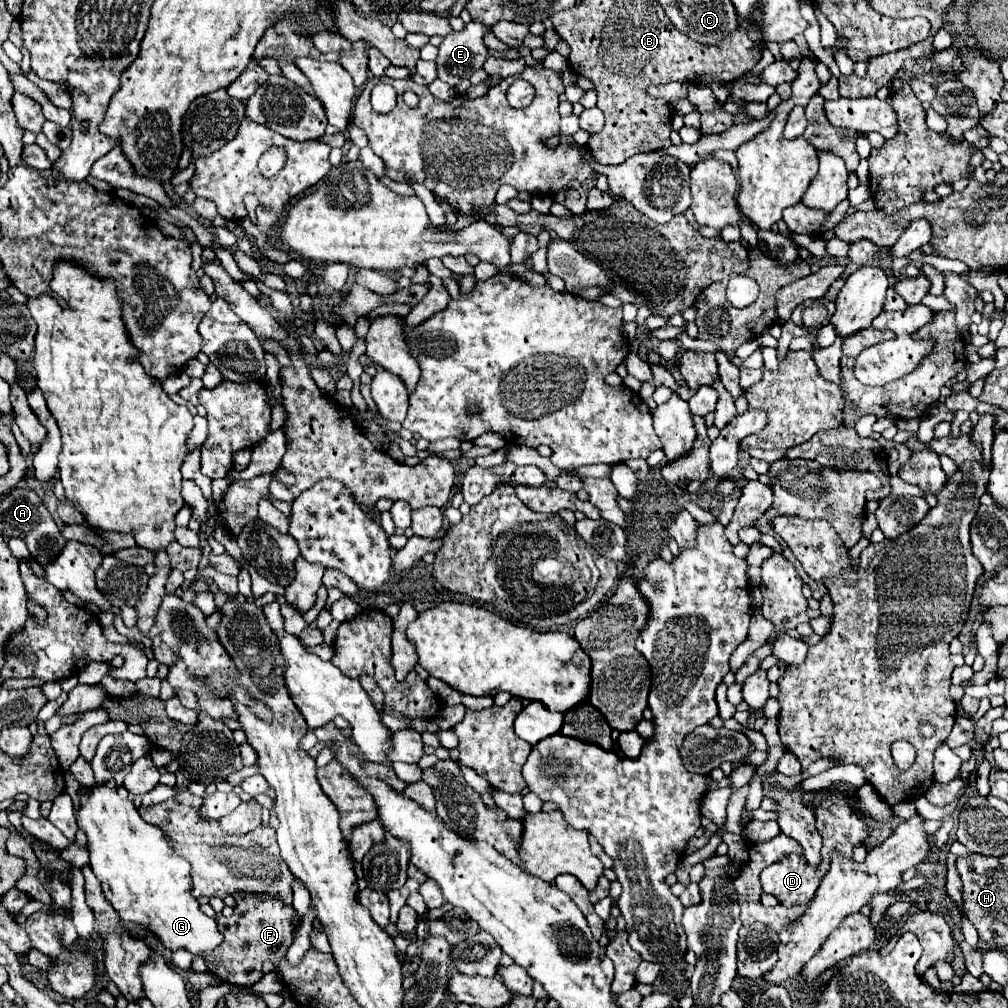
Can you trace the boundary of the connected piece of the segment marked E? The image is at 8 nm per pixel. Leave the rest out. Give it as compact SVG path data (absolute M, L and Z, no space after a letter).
M472 21L460 33L450 33L440 43L440 53L436 57L438 79L456 87L462 79L468 79L476 69L482 69L484 61L490 57L484 45L484 33L490 27Z

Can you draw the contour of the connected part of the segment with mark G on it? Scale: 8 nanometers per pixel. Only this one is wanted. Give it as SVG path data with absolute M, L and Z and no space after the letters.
M114 781L96 783L94 787L90 787L88 793L80 793L78 799L80 799L80 807L76 809L76 823L78 823L78 829L82 829L88 837L90 867L94 875L98 877L98 881L102 883L104 897L118 911L120 919L152 931L154 935L160 937L162 945L172 951L184 947L194 955L206 955L214 947L218 947L222 943L222 935L216 927L216 921L206 917L200 911L198 901L190 895L190 889L192 889L190 865L188 861L184 861L184 857L180 857L172 849L172 843L166 837L166 833L160 827L146 823L138 815L134 803L130 799L124 799L118 793L118 787Z

